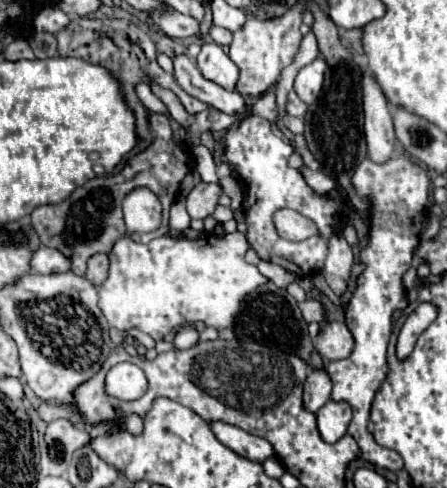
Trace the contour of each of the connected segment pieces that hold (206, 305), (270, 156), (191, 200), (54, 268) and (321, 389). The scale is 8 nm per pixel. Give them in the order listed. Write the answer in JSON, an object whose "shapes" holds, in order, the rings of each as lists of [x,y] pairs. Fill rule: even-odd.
{"shapes":[[[[236,231],[236,233],[226,233],[226,235],[222,235],[222,237],[210,233],[210,235],[202,235],[202,237],[198,237],[198,239],[188,239],[188,237],[184,237],[184,235],[172,239],[172,237],[164,235],[164,237],[158,237],[158,239],[150,241],[150,243],[146,243],[146,245],[136,243],[136,241],[132,241],[130,237],[122,237],[122,239],[116,241],[116,245],[112,247],[112,251],[110,251],[110,255],[108,255],[108,259],[110,259],[108,279],[106,279],[106,281],[100,285],[100,289],[98,289],[98,293],[100,293],[100,303],[98,303],[98,305],[100,305],[102,313],[106,315],[110,327],[116,327],[116,329],[120,329],[120,331],[128,331],[130,327],[136,327],[136,329],[148,333],[154,341],[160,341],[166,333],[170,333],[170,331],[176,329],[176,327],[184,327],[184,325],[188,325],[188,323],[198,323],[198,321],[204,323],[206,327],[214,327],[214,329],[222,331],[222,329],[226,329],[228,325],[232,325],[234,317],[240,313],[240,303],[244,301],[244,297],[268,281],[268,279],[258,271],[256,265],[250,265],[250,263],[244,261],[246,251],[248,251],[248,245],[242,247],[242,233],[238,233],[238,231]]],[[[254,115],[238,125],[232,125],[224,135],[224,149],[222,149],[222,163],[234,167],[238,179],[244,187],[244,213],[246,213],[246,227],[248,227],[248,243],[258,253],[262,261],[276,263],[282,269],[294,273],[296,277],[312,275],[324,269],[324,261],[328,255],[328,241],[332,235],[340,233],[340,211],[342,201],[330,195],[318,195],[310,189],[304,175],[298,169],[288,165],[288,157],[292,155],[292,147],[288,141],[280,139],[272,133],[270,121]],[[280,207],[290,207],[300,211],[302,215],[310,217],[318,233],[304,241],[286,241],[282,239],[272,223],[272,213]]],[[[198,183],[186,197],[186,209],[192,219],[206,219],[214,213],[222,189],[218,183]]],[[[38,247],[32,253],[30,259],[30,269],[40,275],[50,275],[50,273],[66,273],[70,269],[70,261],[62,257],[62,253],[54,253],[54,249]]],[[[312,369],[304,383],[304,405],[312,413],[316,413],[328,399],[332,391],[330,375],[324,369]]]]}

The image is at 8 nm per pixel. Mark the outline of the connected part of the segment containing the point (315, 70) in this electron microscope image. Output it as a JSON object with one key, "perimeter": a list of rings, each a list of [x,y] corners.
{"perimeter":[[[316,57],[312,63],[300,69],[294,81],[294,91],[304,103],[312,105],[320,97],[327,69],[328,65],[322,57]]]}

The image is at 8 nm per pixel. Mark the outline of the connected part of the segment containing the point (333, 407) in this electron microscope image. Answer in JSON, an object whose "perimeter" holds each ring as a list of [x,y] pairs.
{"perimeter":[[[328,401],[318,413],[316,413],[316,421],[318,421],[318,431],[322,433],[324,441],[338,441],[338,437],[342,437],[348,429],[348,423],[352,419],[352,409],[346,401]]]}

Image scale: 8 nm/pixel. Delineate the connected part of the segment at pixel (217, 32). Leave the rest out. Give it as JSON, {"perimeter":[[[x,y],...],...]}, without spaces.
{"perimeter":[[[212,25],[212,29],[210,29],[210,37],[218,45],[230,45],[230,41],[232,41],[232,33],[222,29],[222,27],[216,27],[216,25]]]}

